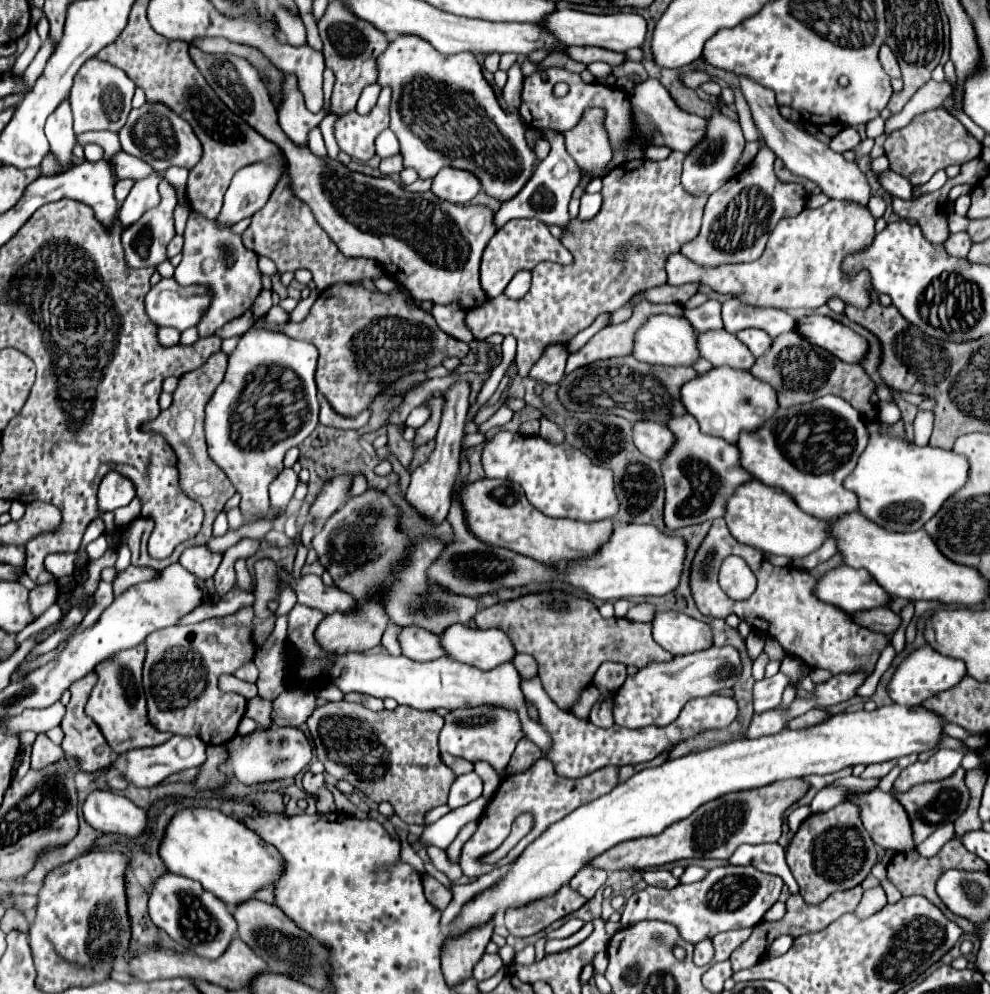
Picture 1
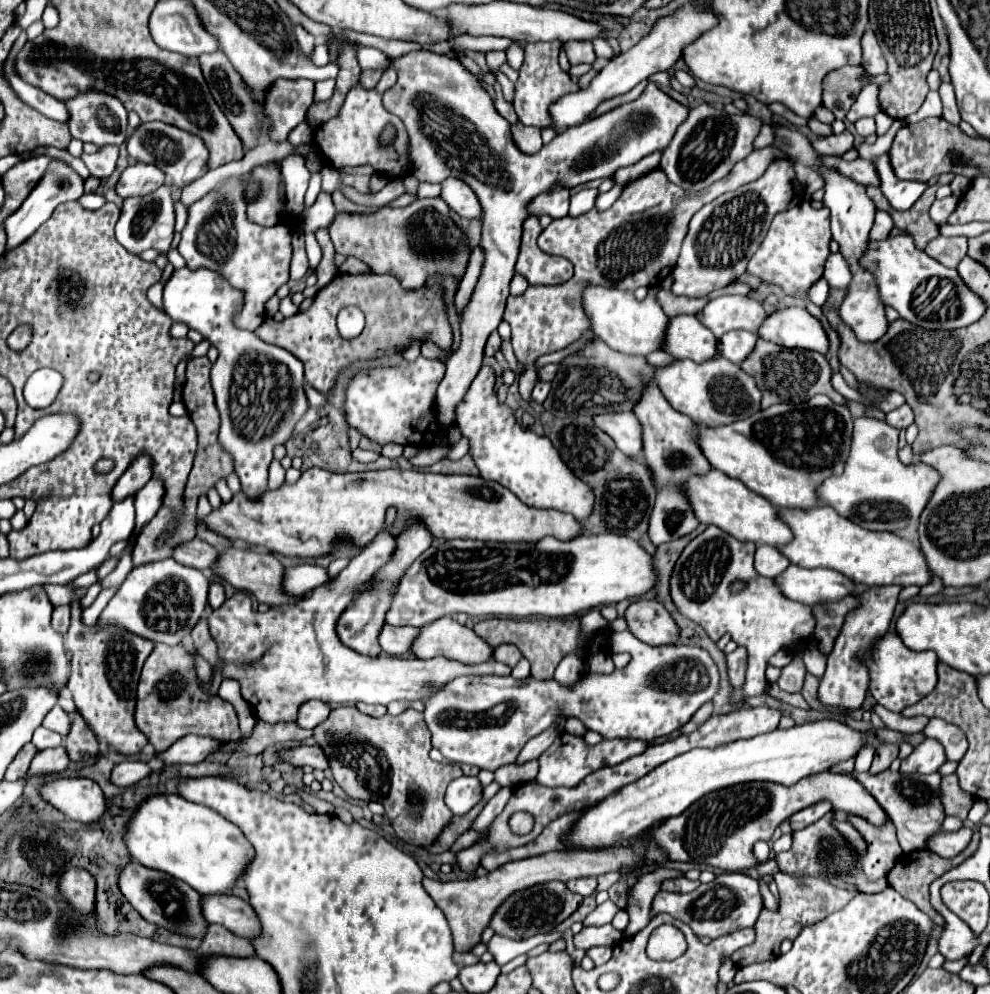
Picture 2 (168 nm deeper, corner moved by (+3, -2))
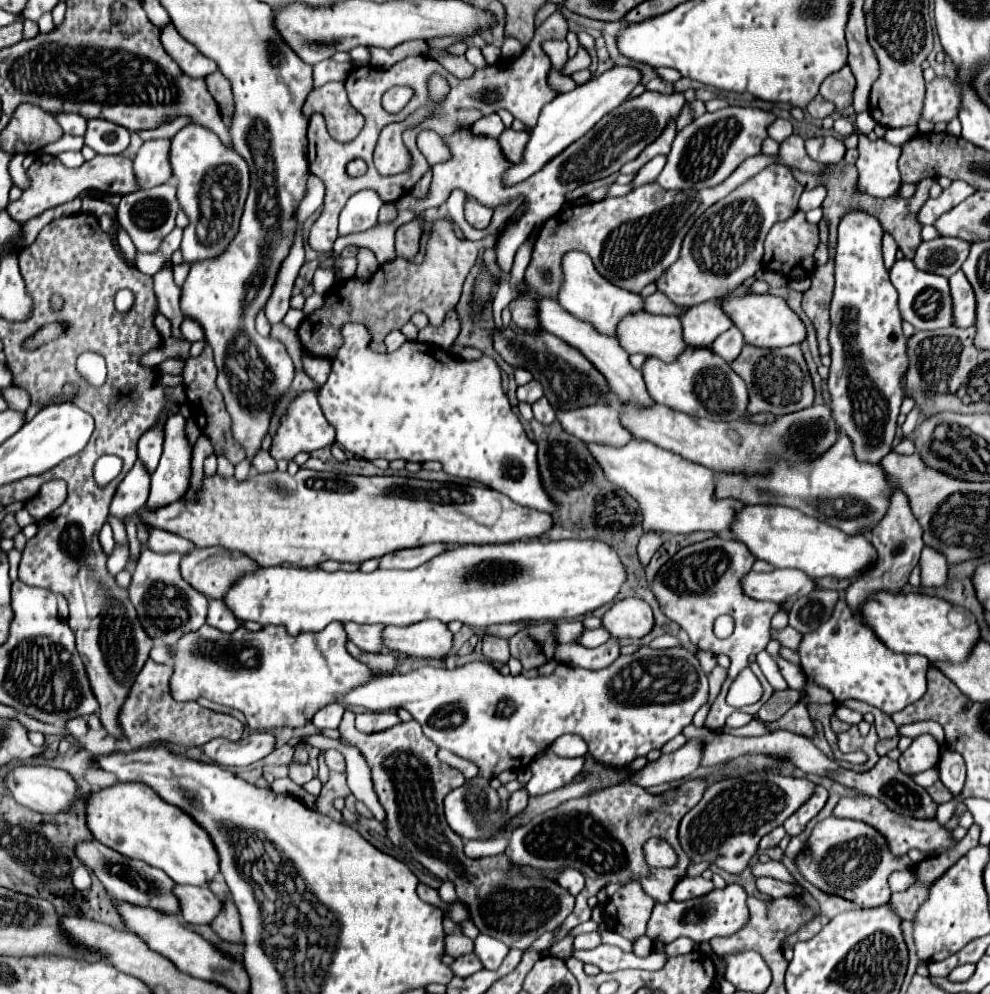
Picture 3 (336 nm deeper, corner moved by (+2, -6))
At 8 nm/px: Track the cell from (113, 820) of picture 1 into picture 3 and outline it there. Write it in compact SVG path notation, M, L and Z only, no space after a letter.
M18 766L8 776L6 786L16 802L40 814L62 814L66 810L72 810L72 804L78 796L78 784L74 782L74 778L68 772L50 766Z

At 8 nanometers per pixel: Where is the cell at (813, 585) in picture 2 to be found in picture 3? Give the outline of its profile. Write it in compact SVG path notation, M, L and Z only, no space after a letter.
M774 570L770 574L748 572L742 582L744 592L754 600L770 600L778 604L792 606L802 596L814 592L816 580L802 570Z

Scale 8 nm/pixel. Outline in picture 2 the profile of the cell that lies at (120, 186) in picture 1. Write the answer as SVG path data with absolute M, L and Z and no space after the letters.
M83 194L79 198L79 204L85 208L85 210L99 210L103 204L105 204L105 198L101 194Z

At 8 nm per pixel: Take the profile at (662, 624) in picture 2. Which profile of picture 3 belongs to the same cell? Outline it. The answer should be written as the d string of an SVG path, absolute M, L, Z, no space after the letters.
M642 598L618 600L602 622L614 638L644 638L654 628L652 608Z

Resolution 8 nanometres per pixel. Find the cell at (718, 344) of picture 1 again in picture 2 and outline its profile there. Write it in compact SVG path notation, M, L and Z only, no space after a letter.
M695 316L669 318L667 334L663 336L663 352L673 358L705 362L717 356L717 338Z

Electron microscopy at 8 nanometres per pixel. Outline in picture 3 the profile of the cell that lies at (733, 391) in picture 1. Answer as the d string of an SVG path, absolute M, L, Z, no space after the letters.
M692 348L680 362L662 362L658 358L648 358L642 366L648 394L672 410L692 414L698 418L708 418L716 422L740 420L748 412L748 390L740 376L734 374L728 362L716 356L708 348Z

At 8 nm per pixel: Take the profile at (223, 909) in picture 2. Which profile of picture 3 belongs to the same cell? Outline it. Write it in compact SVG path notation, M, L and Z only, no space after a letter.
M176 886L180 894L180 916L188 924L212 924L222 912L224 902L202 886Z

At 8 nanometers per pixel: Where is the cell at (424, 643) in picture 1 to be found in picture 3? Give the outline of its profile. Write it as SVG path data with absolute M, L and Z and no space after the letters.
M348 622L346 626L346 634L348 634L348 640L356 642L356 646L364 652L386 652L386 646L384 646L384 640L382 640L382 632L384 632L384 626L360 626L356 622Z

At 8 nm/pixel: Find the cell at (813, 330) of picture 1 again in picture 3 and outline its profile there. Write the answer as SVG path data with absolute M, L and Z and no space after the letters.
M738 286L734 292L730 292L730 298L722 300L722 308L728 310L728 316L732 322L736 322L736 328L744 334L744 340L758 348L782 348L792 344L802 344L806 340L806 326L798 318L796 312L792 312L786 306L786 300L780 296L770 294L748 294L746 286Z

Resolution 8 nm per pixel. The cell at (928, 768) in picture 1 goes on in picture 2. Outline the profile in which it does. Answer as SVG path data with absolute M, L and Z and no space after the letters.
M925 738L919 746L913 748L913 752L907 758L901 760L901 772L931 774L931 772L937 772L943 762L947 762L943 746L931 738Z

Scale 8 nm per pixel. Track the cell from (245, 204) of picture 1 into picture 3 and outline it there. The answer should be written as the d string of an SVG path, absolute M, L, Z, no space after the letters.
M324 60L324 62L314 64L312 66L314 88L320 88L330 80L346 80L350 68L352 68L352 64L338 64L338 62L332 62L332 60Z

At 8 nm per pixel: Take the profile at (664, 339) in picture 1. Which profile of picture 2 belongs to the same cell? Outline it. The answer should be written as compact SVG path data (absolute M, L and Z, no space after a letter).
M585 286L581 306L589 318L591 324L589 328L595 334L595 338L603 340L613 350L631 356L647 356L649 352L659 350L669 322L669 318L665 316L665 312L657 302L657 292L661 288L663 286L649 288L647 296L643 300L637 300L633 292L605 288L605 286Z

